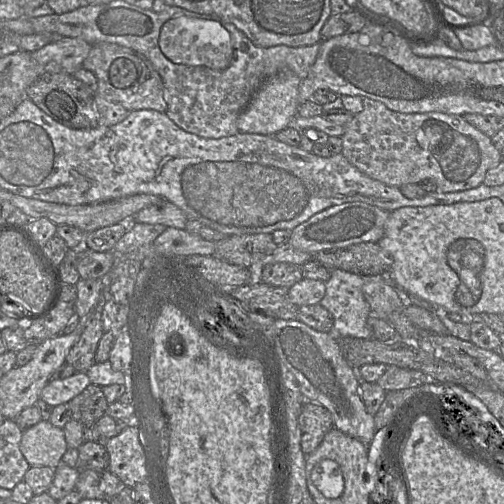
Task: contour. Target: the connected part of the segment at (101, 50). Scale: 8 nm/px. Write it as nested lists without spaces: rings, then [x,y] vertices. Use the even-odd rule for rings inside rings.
[[[98,43],[92,45],[82,68],[96,76],[98,82],[96,95],[122,105],[129,112],[151,109],[166,113],[168,105],[162,78],[141,53],[115,43]]]

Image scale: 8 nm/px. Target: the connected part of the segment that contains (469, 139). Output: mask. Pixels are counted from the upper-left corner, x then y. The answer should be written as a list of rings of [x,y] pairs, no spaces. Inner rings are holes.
[[[363,97],[363,110],[355,114],[353,119],[346,125],[345,132],[342,138],[342,154],[344,157],[358,170],[367,176],[378,180],[388,186],[401,187],[405,184],[418,183],[423,180],[430,180],[436,185],[436,191],[441,193],[457,192],[469,190],[480,186],[487,174],[487,172],[496,167],[503,159],[501,152],[499,152],[493,145],[491,138],[483,132],[469,124],[461,115],[446,114],[442,112],[425,112],[425,113],[400,113],[390,110],[382,102],[373,100],[368,97]]]

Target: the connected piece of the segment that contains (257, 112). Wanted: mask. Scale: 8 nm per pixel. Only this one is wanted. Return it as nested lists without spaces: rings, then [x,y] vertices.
[[[282,70],[266,80],[240,114],[237,120],[239,132],[274,136],[288,127],[292,119],[298,115],[300,82],[301,79],[291,70]]]

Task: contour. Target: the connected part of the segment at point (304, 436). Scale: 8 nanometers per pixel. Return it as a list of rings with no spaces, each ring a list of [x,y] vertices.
[[[305,401],[298,423],[301,431],[301,449],[305,455],[314,452],[325,435],[334,427],[331,413],[316,402]]]

